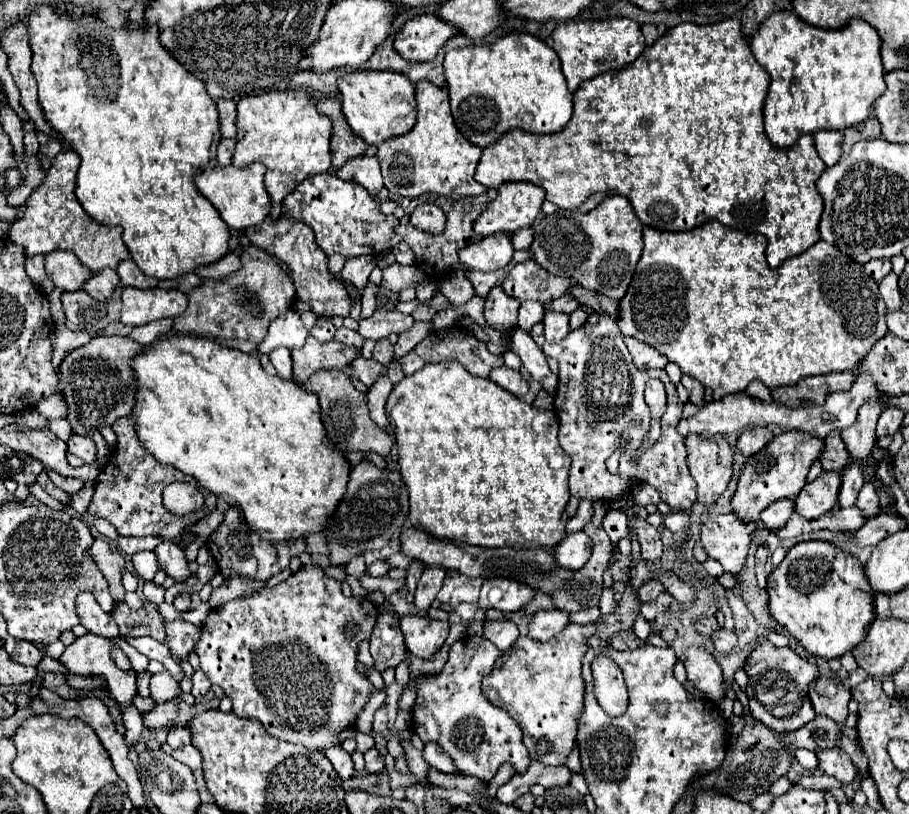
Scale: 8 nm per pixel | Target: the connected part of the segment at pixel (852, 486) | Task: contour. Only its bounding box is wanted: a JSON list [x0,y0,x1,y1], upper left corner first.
[838,463,864,507]

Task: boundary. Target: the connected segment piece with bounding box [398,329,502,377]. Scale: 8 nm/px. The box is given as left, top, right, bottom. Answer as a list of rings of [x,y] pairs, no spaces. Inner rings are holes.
[[[444,329],[444,331],[432,331],[420,345],[416,345],[408,355],[400,357],[398,363],[402,367],[402,371],[408,375],[412,375],[414,371],[422,369],[426,363],[440,363],[440,361],[450,361],[450,359],[456,359],[460,361],[472,375],[476,377],[488,377],[488,373],[494,369],[494,367],[500,367],[502,365],[502,357],[498,355],[492,355],[488,349],[486,349],[486,343],[478,341],[470,331],[466,329]]]

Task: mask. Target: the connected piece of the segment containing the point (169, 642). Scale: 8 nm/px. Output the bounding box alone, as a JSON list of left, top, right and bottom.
[164,619,200,663]

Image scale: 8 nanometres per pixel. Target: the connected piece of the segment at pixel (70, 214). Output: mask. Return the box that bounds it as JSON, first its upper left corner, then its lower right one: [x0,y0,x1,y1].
[8,149,130,273]

